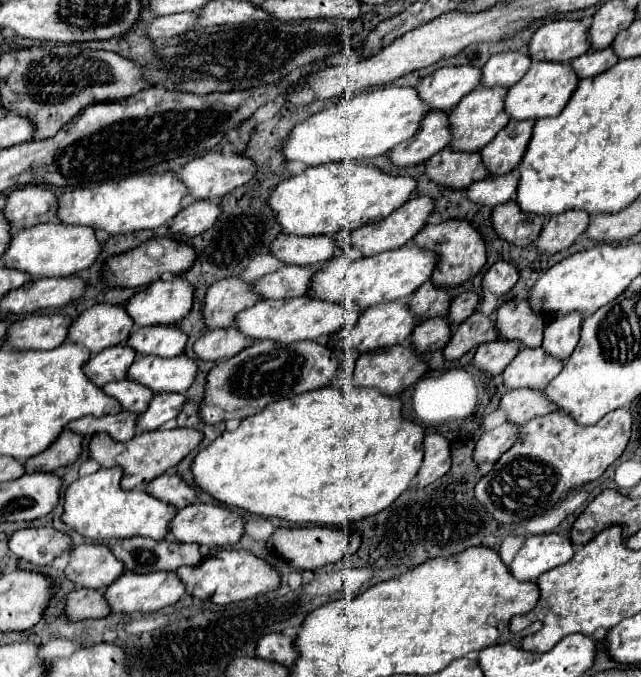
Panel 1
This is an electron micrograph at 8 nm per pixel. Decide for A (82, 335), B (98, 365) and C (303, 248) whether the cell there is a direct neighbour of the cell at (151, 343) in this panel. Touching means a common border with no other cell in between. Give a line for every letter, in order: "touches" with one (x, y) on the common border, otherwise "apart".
A: touches (130, 334)
B: touches (131, 347)
C: apart

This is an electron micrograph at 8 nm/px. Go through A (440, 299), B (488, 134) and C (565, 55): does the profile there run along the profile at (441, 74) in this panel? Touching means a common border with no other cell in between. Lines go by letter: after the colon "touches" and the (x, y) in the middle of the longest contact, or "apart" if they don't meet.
A: apart
B: touches (464, 96)
C: apart

